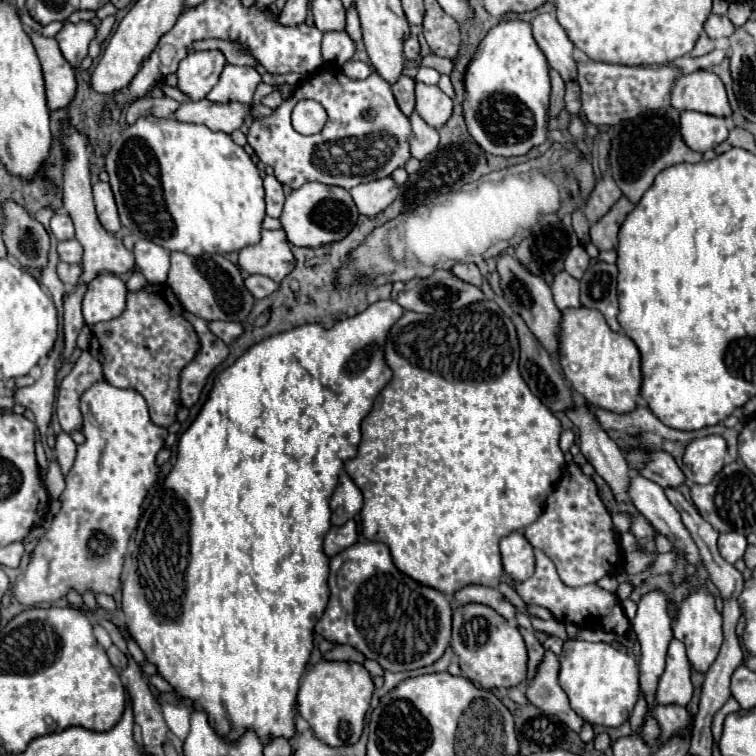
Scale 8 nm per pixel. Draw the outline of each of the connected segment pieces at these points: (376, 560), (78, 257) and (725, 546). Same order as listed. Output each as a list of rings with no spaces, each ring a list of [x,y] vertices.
[[[376,541],[354,543],[352,547],[334,555],[330,559],[330,581],[334,583],[328,583],[330,587],[328,607],[314,627],[314,631],[322,635],[326,641],[336,645],[350,645],[356,651],[360,651],[366,659],[374,659],[380,663],[382,669],[394,673],[428,667],[444,655],[450,643],[450,625],[452,625],[452,611],[448,597],[398,571],[396,565],[392,563],[390,549],[384,543]]]
[[[76,239],[60,241],[56,251],[58,251],[60,261],[64,261],[64,263],[80,263],[82,261],[82,247],[80,247],[80,243]]]
[[[722,533],[718,537],[718,551],[720,555],[728,561],[728,563],[736,563],[738,559],[742,559],[744,551],[746,551],[746,537],[740,535],[740,533]]]

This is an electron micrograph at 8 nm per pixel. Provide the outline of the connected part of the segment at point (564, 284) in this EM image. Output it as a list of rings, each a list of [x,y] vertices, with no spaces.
[[[560,271],[554,275],[552,281],[552,295],[558,305],[558,309],[566,307],[580,307],[580,283],[578,279],[572,279],[566,271]]]

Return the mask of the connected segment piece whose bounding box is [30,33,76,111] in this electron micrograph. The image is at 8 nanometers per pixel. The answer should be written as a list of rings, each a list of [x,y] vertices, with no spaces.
[[[30,33],[30,39],[32,39],[36,53],[42,61],[48,109],[56,111],[56,109],[68,107],[76,95],[76,75],[74,75],[76,71],[62,57],[56,39],[42,37],[36,33]]]

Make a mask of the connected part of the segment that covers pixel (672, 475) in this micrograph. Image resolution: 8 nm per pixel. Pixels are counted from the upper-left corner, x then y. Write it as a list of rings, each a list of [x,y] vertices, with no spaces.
[[[632,451],[626,455],[630,469],[638,471],[642,477],[658,483],[664,489],[678,489],[680,485],[686,483],[684,473],[668,455],[666,451],[656,451],[656,453],[646,453],[646,451]]]

